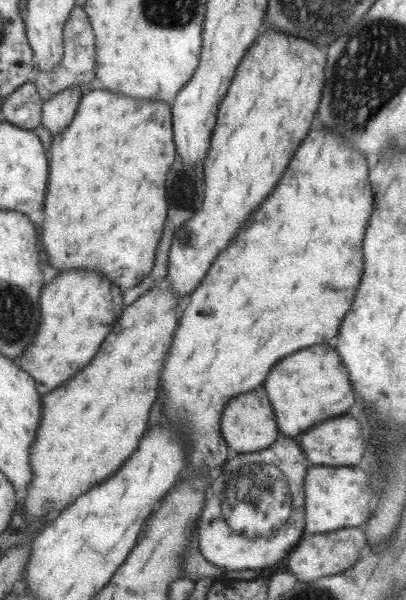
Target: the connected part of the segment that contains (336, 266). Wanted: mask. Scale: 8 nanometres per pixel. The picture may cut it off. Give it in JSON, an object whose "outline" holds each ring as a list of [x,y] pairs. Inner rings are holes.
{"outline":[[[313,124],[309,128],[307,136],[303,138],[303,142],[299,144],[299,148],[295,150],[289,166],[285,168],[285,172],[281,176],[281,182],[277,182],[277,186],[273,188],[269,198],[265,198],[255,208],[255,212],[251,212],[245,218],[245,222],[241,224],[237,234],[231,238],[231,242],[228,242],[227,246],[217,253],[213,262],[210,262],[201,282],[193,289],[193,292],[189,293],[189,303],[178,318],[171,346],[161,369],[160,384],[165,392],[163,406],[167,406],[162,412],[167,416],[168,421],[175,422],[172,425],[176,431],[182,434],[181,436],[185,438],[185,443],[188,446],[187,464],[179,480],[182,481],[187,477],[200,477],[201,473],[207,475],[208,480],[209,478],[213,480],[215,474],[217,474],[215,470],[219,470],[221,462],[227,458],[227,450],[229,450],[229,454],[232,454],[225,441],[221,440],[223,437],[220,435],[219,427],[221,411],[230,398],[233,398],[239,392],[247,392],[247,390],[257,388],[261,384],[261,380],[267,376],[267,372],[271,370],[271,366],[277,364],[277,360],[285,358],[287,354],[297,352],[297,350],[308,346],[326,344],[329,338],[333,338],[338,334],[341,319],[349,310],[351,300],[355,296],[355,290],[359,286],[359,278],[361,278],[361,270],[363,270],[361,240],[363,240],[363,232],[365,232],[367,220],[371,216],[371,210],[373,210],[373,192],[369,188],[369,182],[367,182],[367,164],[365,164],[365,157],[361,154],[361,151],[351,148],[335,132],[325,130],[321,124]]]}

